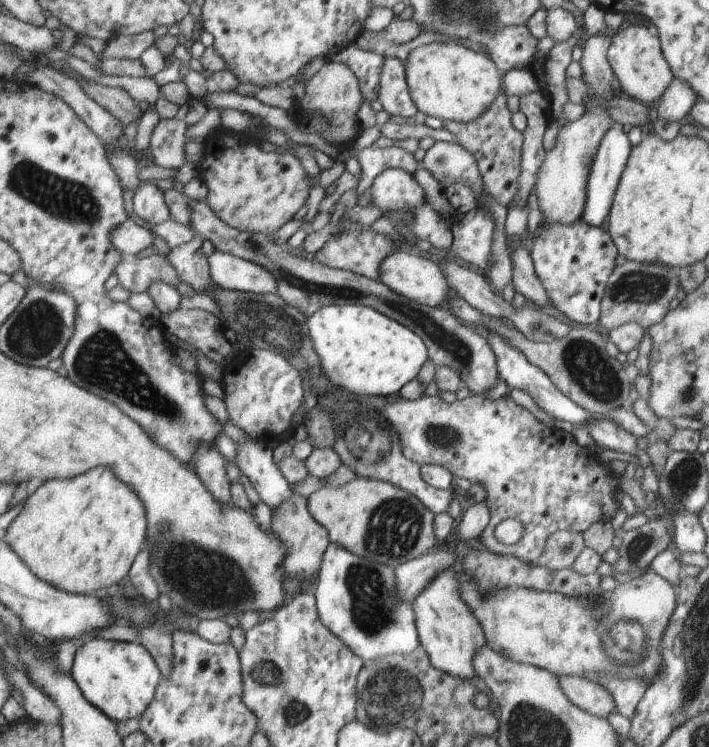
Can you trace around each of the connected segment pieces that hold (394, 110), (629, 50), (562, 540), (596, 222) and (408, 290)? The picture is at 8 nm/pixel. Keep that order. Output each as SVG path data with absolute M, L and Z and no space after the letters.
M391 55L384 56L378 84L377 100L382 109L393 119L410 120L417 109L406 85L403 62Z
M629 25L616 31L610 40L607 59L619 92L640 103L653 102L663 95L674 76L667 68L667 60L661 56L657 36L651 36L644 26Z
M557 531L547 540L543 554L533 562L552 571L571 567L571 563L583 547L582 533Z
M613 123L601 138L599 148L591 164L591 177L587 180L587 202L584 203L584 212L582 219L589 225L600 227L601 222L605 220L610 211L612 198L620 177L620 172L625 166L627 157L631 152L627 135L621 129L619 123Z
M397 249L387 255L380 262L379 280L399 296L418 305L443 307L443 304L449 302L452 295L448 281L445 280L439 264L435 264L433 260L427 260L423 256L417 256L416 251Z

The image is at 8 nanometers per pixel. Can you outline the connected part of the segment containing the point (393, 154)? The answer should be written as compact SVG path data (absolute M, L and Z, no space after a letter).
M395 146L377 149L365 147L357 152L355 158L360 166L360 178L354 189L356 196L370 188L375 176L385 169L403 169L412 173L419 168L412 154Z

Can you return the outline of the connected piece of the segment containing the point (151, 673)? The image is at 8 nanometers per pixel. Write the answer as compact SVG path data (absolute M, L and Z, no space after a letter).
M97 636L79 647L72 675L93 706L121 722L144 715L156 698L163 673L155 657L141 642L105 640Z

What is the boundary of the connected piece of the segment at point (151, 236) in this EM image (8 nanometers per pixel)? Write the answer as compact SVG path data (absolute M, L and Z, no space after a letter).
M127 219L120 228L112 232L112 241L123 256L134 257L149 247L155 249L152 245L153 240L155 240L155 233L151 227L141 226L132 219Z

